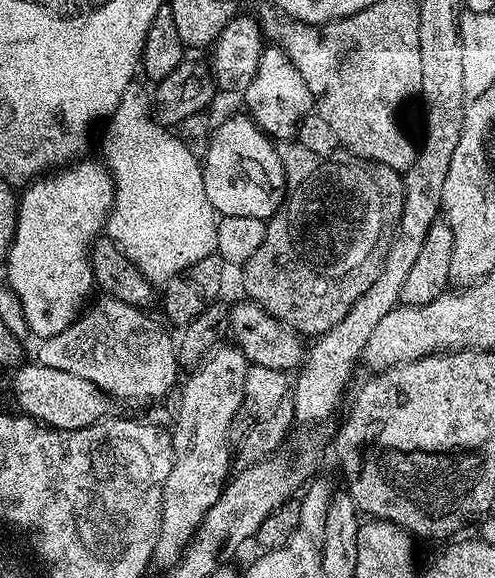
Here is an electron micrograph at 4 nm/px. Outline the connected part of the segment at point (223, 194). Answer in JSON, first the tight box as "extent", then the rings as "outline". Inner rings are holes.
{"extent":[200,115,286,221],"outline":[[[241,115],[228,117],[219,128],[217,125],[213,129],[210,145],[206,148],[206,155],[200,164],[204,189],[219,217],[243,216],[267,221],[281,208],[283,200],[286,199],[286,175],[271,137],[267,136],[249,115]]]}

